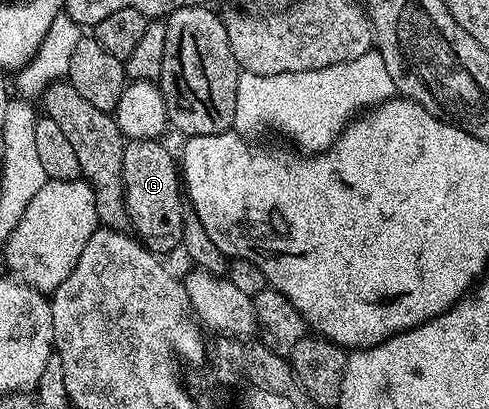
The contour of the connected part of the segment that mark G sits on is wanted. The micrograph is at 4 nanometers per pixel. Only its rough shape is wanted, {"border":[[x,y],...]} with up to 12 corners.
{"border":[[159,139],[123,149],[134,234],[151,251],[183,242],[185,191]]}

